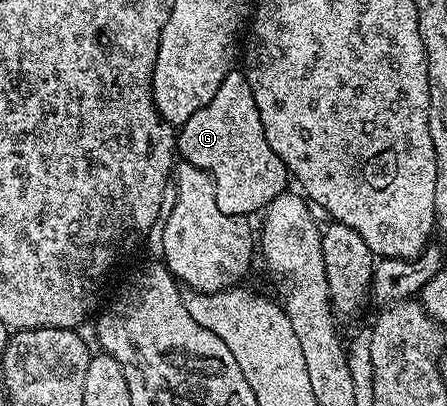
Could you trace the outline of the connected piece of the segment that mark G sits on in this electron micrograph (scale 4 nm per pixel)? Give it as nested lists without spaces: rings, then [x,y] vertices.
[[[233,70],[225,74],[225,82],[217,89],[217,94],[189,122],[185,122],[177,132],[177,152],[186,163],[197,166],[211,175],[211,181],[217,194],[217,206],[221,214],[250,217],[250,212],[262,213],[267,205],[281,193],[288,191],[289,173],[287,165],[273,154],[273,146],[265,138],[265,130],[261,126],[261,114],[257,114],[257,102],[253,102],[253,90],[249,90],[249,82],[242,71]]]

